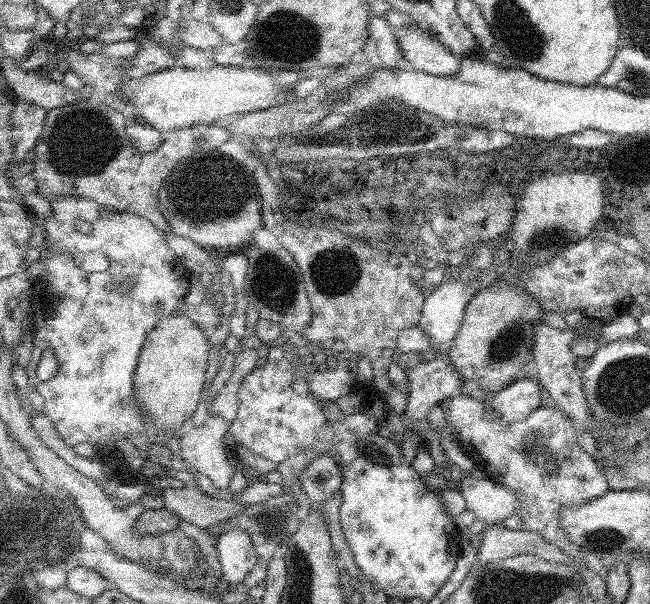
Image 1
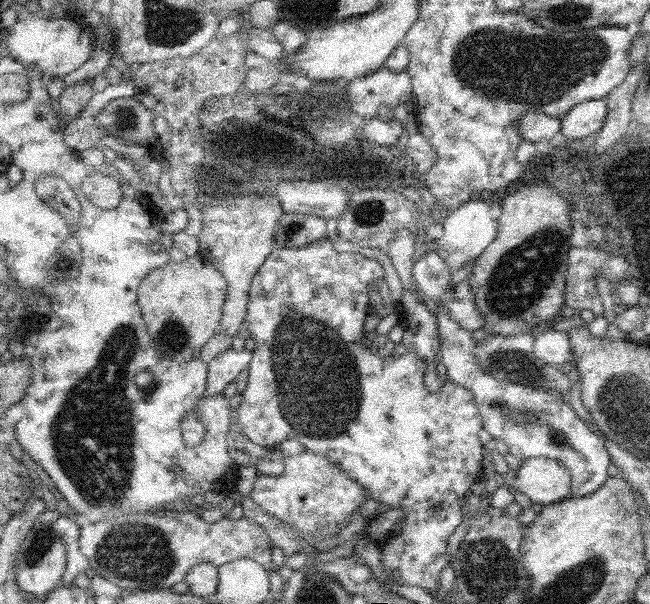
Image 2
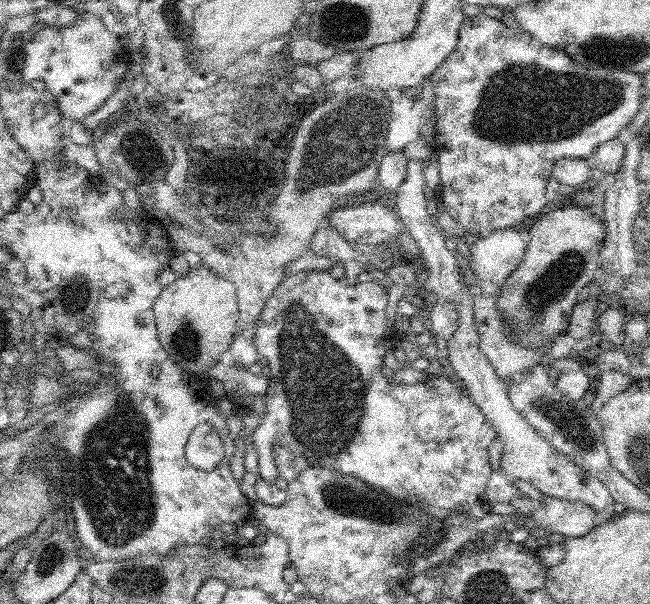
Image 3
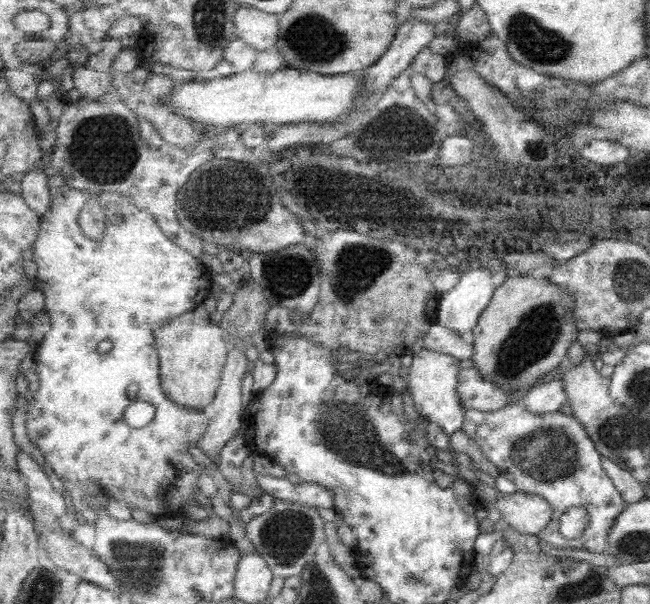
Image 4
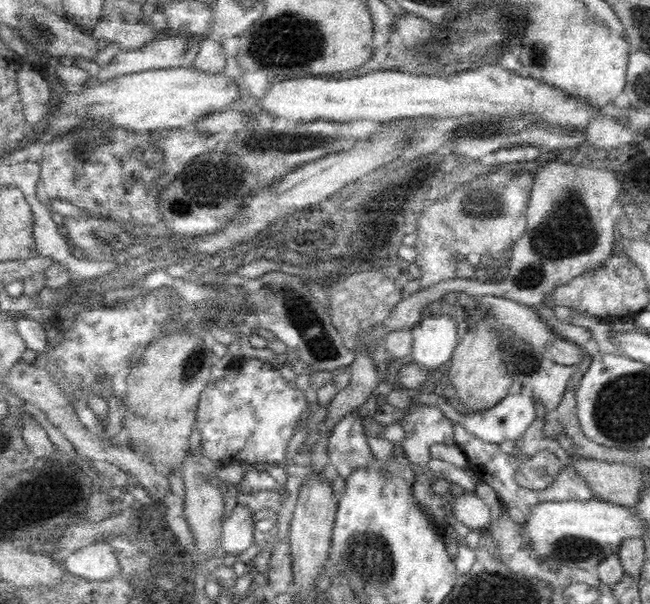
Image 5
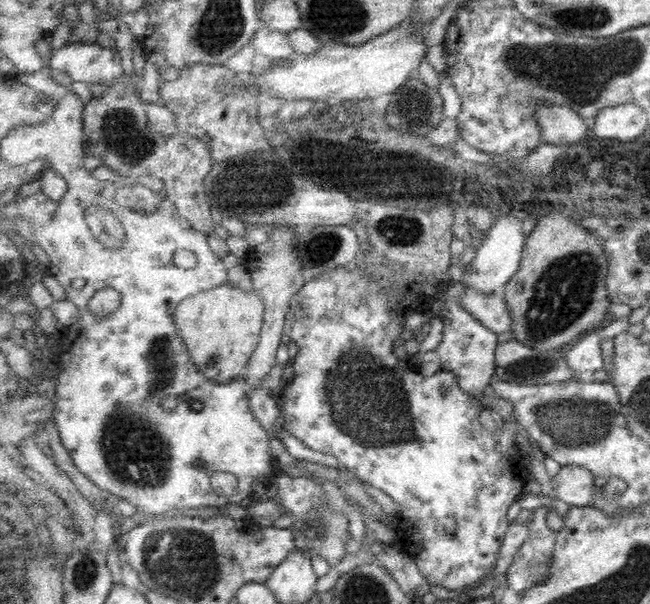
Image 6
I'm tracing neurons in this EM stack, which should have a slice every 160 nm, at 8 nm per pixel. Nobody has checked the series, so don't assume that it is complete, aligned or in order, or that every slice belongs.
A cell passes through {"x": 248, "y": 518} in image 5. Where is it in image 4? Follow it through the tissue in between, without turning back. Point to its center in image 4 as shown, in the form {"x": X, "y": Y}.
{"x": 254, "y": 578}

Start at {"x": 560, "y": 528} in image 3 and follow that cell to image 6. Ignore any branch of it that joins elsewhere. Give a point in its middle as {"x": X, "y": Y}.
{"x": 576, "y": 486}

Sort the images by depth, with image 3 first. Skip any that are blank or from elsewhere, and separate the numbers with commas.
3, 2, 6, 4, 1, 5

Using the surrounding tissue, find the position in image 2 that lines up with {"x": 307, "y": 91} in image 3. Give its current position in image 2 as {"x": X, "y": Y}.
{"x": 284, "y": 63}

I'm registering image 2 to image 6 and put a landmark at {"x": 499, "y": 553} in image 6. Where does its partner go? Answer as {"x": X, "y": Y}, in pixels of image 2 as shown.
{"x": 452, "y": 548}

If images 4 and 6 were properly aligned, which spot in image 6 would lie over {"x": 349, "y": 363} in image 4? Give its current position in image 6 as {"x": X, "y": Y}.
{"x": 377, "y": 341}

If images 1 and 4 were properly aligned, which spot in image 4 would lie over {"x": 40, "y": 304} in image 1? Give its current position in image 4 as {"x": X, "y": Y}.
{"x": 53, "y": 313}

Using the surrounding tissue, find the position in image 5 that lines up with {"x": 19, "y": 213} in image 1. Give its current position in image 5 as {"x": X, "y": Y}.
{"x": 28, "y": 202}

